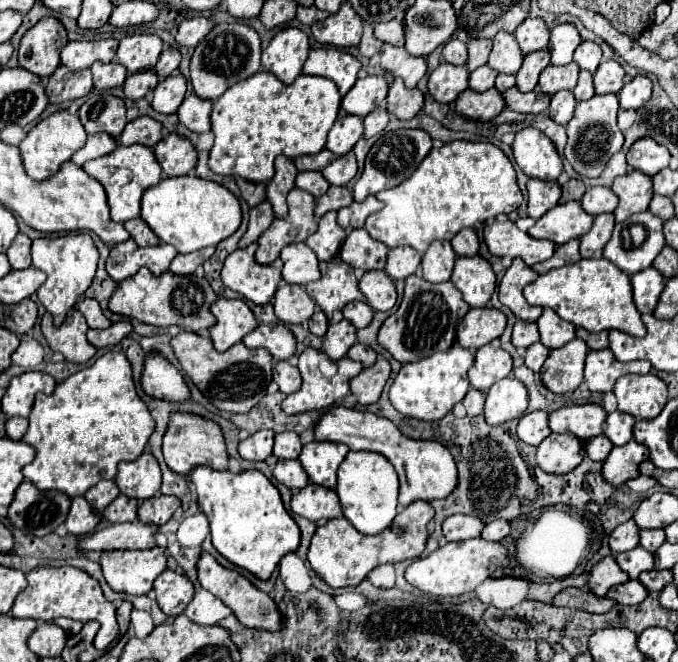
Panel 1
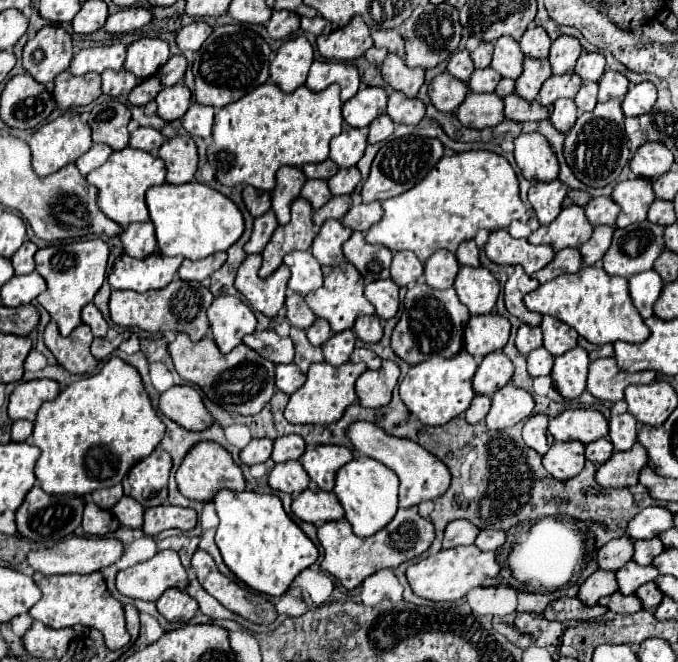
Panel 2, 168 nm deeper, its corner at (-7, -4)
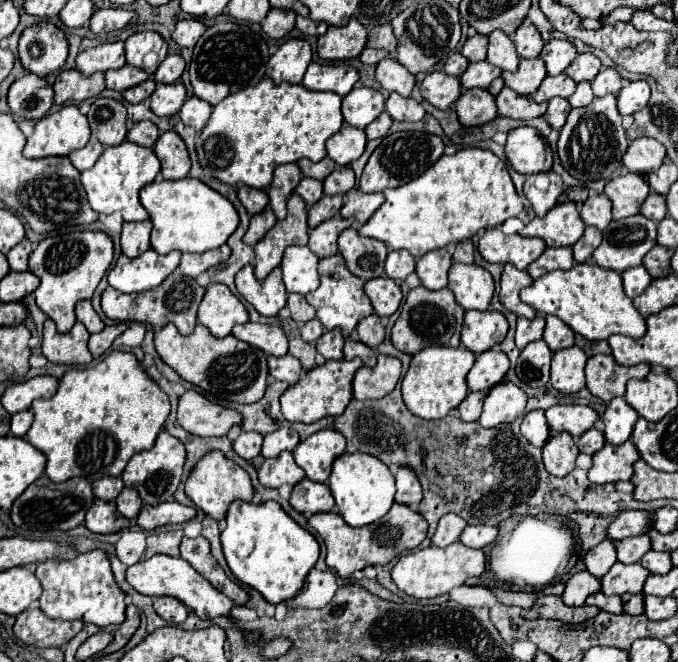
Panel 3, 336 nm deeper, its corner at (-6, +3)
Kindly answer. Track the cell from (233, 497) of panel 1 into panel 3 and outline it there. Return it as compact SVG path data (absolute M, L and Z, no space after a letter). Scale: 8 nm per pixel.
M233 502L225 524L221 544L235 578L257 590L269 604L293 600L301 592L309 570L319 558L317 540L293 518L289 518L277 502Z

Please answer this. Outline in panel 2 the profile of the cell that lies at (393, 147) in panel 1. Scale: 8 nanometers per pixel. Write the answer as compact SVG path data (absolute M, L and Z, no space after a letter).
M406 135L400 139L386 141L380 147L380 151L376 153L374 163L372 163L372 171L366 179L366 183L362 185L362 201L364 203L386 201L390 197L396 197L400 193L412 189L440 161L440 157L442 157L442 143L438 143L438 139Z

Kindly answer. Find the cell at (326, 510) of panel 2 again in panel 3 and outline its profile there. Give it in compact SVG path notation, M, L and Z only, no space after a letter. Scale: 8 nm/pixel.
M303 478L297 486L293 486L289 502L297 512L303 512L303 514L327 512L327 510L333 510L335 506L329 486L313 482L309 478Z

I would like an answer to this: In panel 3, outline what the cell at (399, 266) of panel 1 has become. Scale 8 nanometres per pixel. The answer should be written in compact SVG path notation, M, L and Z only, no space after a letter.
M391 250L387 254L387 262L385 262L385 272L389 278L403 282L411 272L415 270L415 260L409 252L405 250Z

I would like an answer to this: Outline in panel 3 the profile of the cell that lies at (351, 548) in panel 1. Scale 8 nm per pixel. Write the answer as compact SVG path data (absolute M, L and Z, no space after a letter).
M393 504L381 520L363 528L347 526L345 520L335 512L313 514L309 518L309 526L315 528L319 536L323 536L323 542L327 546L327 566L335 570L341 578L349 578L353 572L363 570L365 566L389 564L401 552L417 548L427 534L427 522L423 520L423 516L417 514L411 506L403 504Z

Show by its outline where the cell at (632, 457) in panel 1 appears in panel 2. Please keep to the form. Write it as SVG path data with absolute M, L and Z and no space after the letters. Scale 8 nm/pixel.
M636 443L630 451L616 451L598 471L596 481L602 487L634 487L646 465L646 449Z

